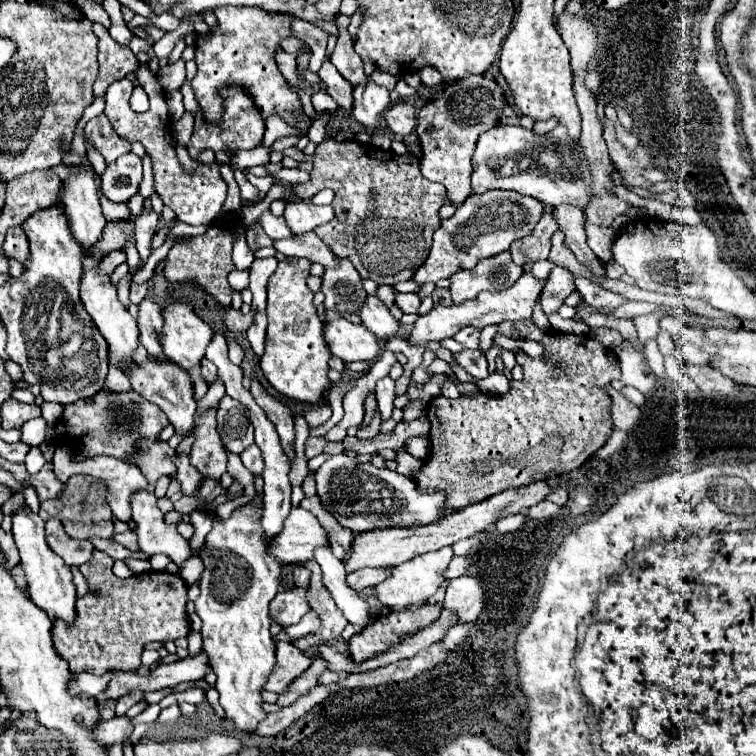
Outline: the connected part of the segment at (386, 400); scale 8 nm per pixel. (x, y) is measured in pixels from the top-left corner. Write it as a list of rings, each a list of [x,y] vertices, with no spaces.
[[[390,376],[378,380],[376,384],[376,402],[382,412],[382,420],[388,420],[392,416],[392,404],[394,404],[394,380]]]

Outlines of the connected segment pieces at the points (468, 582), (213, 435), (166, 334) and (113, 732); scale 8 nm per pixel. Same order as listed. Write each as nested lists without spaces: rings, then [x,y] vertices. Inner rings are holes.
[[[460,576],[450,580],[444,598],[444,610],[450,610],[458,616],[456,624],[468,624],[478,618],[484,608],[484,594],[476,578]]]
[[[210,408],[196,418],[190,462],[198,466],[206,478],[218,480],[226,472],[226,448],[216,432],[216,408]]]
[[[184,300],[168,304],[162,310],[162,318],[164,318],[164,326],[160,332],[160,344],[164,348],[166,358],[172,358],[172,362],[182,366],[184,370],[200,366],[200,360],[204,358],[204,350],[214,334],[212,328],[194,312],[194,306],[190,302],[184,302]]]
[[[124,714],[124,716],[114,716],[110,720],[100,720],[98,726],[94,728],[94,740],[100,744],[100,746],[114,746],[114,744],[122,744],[130,738],[134,726],[130,722],[130,718]]]

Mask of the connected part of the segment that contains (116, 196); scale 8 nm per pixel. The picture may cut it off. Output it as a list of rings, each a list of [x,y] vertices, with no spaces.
[[[128,152],[106,166],[102,180],[102,194],[110,202],[126,202],[136,194],[142,182],[142,160],[136,154]]]

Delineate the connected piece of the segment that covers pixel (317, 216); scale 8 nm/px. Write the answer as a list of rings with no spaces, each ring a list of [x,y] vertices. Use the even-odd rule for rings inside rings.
[[[292,200],[292,202],[286,202],[286,208],[284,208],[284,220],[292,234],[314,230],[320,224],[328,224],[332,218],[334,218],[332,206],[314,206],[312,202]]]

